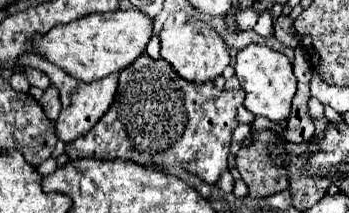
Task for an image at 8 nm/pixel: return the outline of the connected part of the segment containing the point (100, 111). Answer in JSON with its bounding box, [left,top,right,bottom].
[19,53,118,143]

